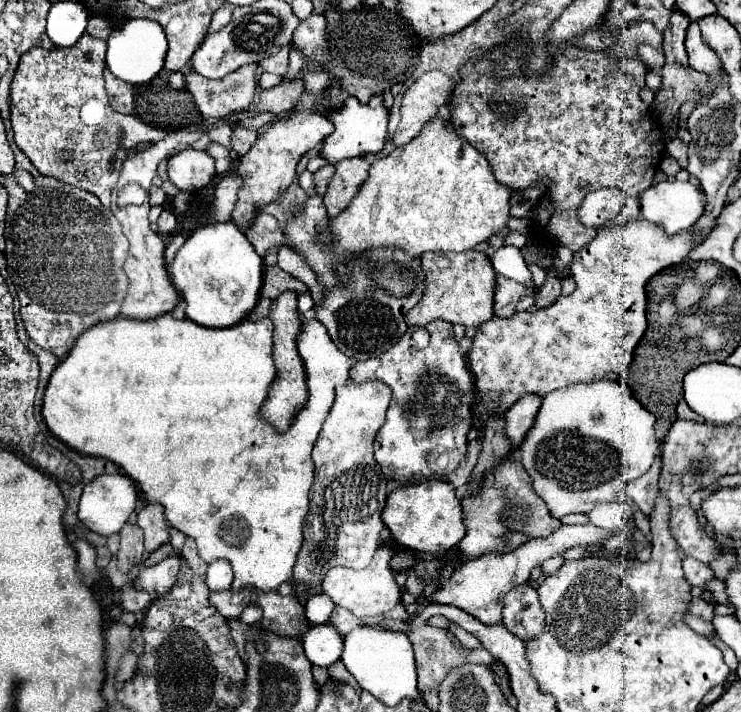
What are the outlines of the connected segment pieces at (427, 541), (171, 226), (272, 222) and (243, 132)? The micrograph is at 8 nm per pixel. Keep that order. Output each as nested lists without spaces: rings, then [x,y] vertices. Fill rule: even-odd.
[[[430,479],[426,483],[408,485],[392,491],[386,499],[382,521],[400,545],[430,555],[452,549],[466,535],[466,527],[462,521],[462,505],[456,497],[456,489],[452,483],[442,479]]]
[[[164,209],[162,215],[158,217],[158,231],[162,235],[168,235],[168,233],[174,233],[174,229],[176,229],[176,217]]]
[[[266,213],[256,217],[256,221],[250,227],[250,233],[246,233],[246,237],[262,257],[266,257],[266,253],[272,247],[284,245],[284,233],[282,233],[278,221],[272,215],[266,215]]]
[[[238,125],[234,131],[232,131],[232,135],[230,135],[230,143],[232,143],[232,149],[242,157],[242,155],[246,155],[248,151],[250,151],[250,147],[254,145],[254,141],[256,141],[256,131],[250,131],[250,129],[244,129],[242,125]]]

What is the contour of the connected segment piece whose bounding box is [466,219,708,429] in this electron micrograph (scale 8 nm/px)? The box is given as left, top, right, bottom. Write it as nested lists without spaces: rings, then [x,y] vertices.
[[[646,219],[632,221],[632,223],[624,225],[624,227],[600,229],[598,235],[596,235],[596,239],[594,239],[592,243],[588,243],[588,247],[582,247],[582,249],[574,255],[574,259],[572,259],[570,273],[572,273],[572,279],[576,281],[576,289],[574,289],[570,295],[560,297],[560,299],[558,299],[556,303],[552,303],[550,307],[538,309],[538,311],[534,311],[534,313],[528,313],[528,311],[524,311],[524,313],[514,313],[512,317],[506,317],[506,319],[494,315],[490,321],[482,323],[482,325],[478,327],[476,335],[472,337],[472,347],[470,347],[470,351],[466,353],[468,369],[470,369],[472,377],[474,377],[474,395],[476,395],[476,399],[474,399],[474,403],[472,403],[474,425],[482,429],[488,419],[494,419],[496,415],[498,415],[498,417],[504,417],[504,413],[506,413],[522,395],[526,395],[526,393],[534,393],[534,395],[544,397],[544,395],[548,395],[548,393],[554,391],[554,389],[562,389],[562,387],[568,387],[568,385],[574,385],[574,383],[594,383],[594,381],[604,379],[604,377],[610,375],[610,373],[616,373],[616,375],[622,373],[622,371],[632,363],[634,349],[636,349],[636,345],[640,343],[640,339],[644,337],[646,327],[648,327],[648,321],[646,321],[646,299],[648,299],[648,297],[646,297],[646,285],[648,285],[648,281],[650,281],[654,275],[658,275],[660,271],[678,265],[678,263],[690,253],[690,249],[694,247],[694,243],[700,243],[700,239],[706,239],[706,237],[708,237],[708,233],[706,233],[704,237],[700,237],[700,235],[690,235],[690,231],[682,231],[680,235],[666,237],[664,231],[660,231],[660,227],[654,227],[654,225],[648,223]]]

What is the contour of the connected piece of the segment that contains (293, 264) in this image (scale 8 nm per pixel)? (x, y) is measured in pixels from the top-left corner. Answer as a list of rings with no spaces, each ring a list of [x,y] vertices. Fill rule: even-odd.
[[[284,245],[278,251],[278,267],[290,275],[296,275],[296,279],[304,281],[312,293],[314,299],[314,307],[320,307],[320,303],[324,301],[324,287],[318,283],[316,273],[310,269],[310,265],[306,263],[304,257],[300,257],[290,245]]]

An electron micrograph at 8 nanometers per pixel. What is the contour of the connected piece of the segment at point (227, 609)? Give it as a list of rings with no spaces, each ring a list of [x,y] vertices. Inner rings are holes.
[[[232,589],[226,591],[212,591],[208,595],[210,603],[216,605],[216,609],[226,617],[226,619],[238,619],[240,613],[244,611],[244,607],[250,605],[250,593],[248,591],[240,591],[234,593]]]

